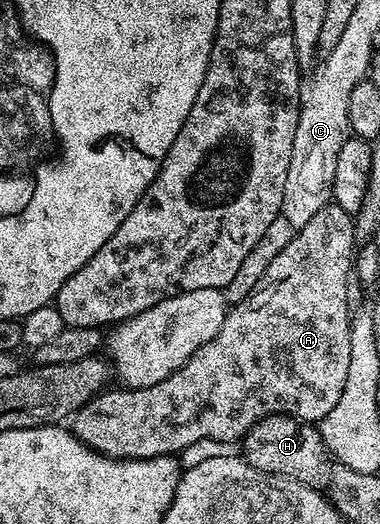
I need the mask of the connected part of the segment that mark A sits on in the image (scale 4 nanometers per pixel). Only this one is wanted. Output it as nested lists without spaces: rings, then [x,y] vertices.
[[[329,204],[319,209],[307,221],[305,227],[297,229],[293,233],[290,244],[286,244],[286,248],[282,248],[282,252],[278,252],[278,256],[274,256],[270,268],[266,268],[266,276],[262,276],[262,280],[258,280],[254,292],[250,292],[250,296],[246,296],[246,300],[235,303],[229,309],[228,314],[224,317],[222,328],[218,328],[218,336],[214,336],[214,340],[202,344],[202,348],[198,348],[198,352],[194,352],[194,356],[190,356],[190,360],[186,360],[186,364],[182,364],[182,368],[178,368],[178,372],[174,372],[158,384],[150,384],[150,388],[142,388],[141,390],[127,388],[112,390],[113,388],[108,388],[97,394],[81,410],[72,415],[70,419],[72,433],[82,439],[91,450],[97,450],[105,458],[157,458],[163,454],[179,455],[181,450],[190,448],[190,444],[198,444],[198,440],[235,443],[235,438],[236,441],[243,439],[255,422],[271,414],[288,414],[291,418],[298,418],[302,422],[319,424],[326,416],[326,412],[330,412],[330,408],[334,408],[334,404],[338,404],[338,399],[342,396],[342,388],[346,384],[346,372],[350,369],[352,320],[346,304],[346,282],[347,277],[354,272],[354,255],[357,249],[358,237],[353,215],[346,213],[341,206],[335,204]]]

